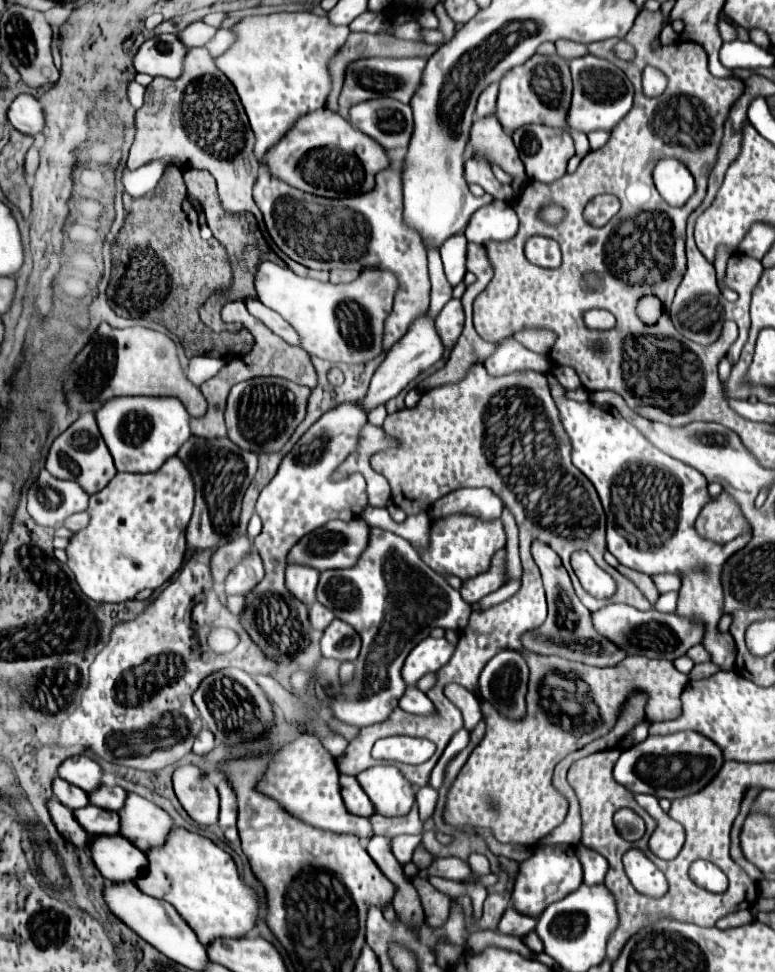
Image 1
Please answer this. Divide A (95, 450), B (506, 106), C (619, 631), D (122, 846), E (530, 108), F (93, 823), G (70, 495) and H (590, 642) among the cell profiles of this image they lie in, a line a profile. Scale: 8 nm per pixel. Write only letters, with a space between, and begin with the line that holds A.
A
B E
C
D
F
G
H

